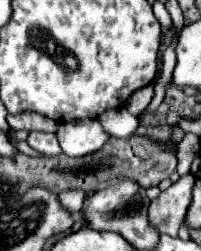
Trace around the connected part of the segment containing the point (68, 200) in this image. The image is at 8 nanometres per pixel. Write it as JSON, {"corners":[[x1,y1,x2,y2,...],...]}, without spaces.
{"corners":[[70,190,70,192,62,192,62,194,58,194,58,200,60,200,60,204,62,204,62,206,64,206,68,212,76,214,76,212,82,208,84,192,82,192,82,190]]}

